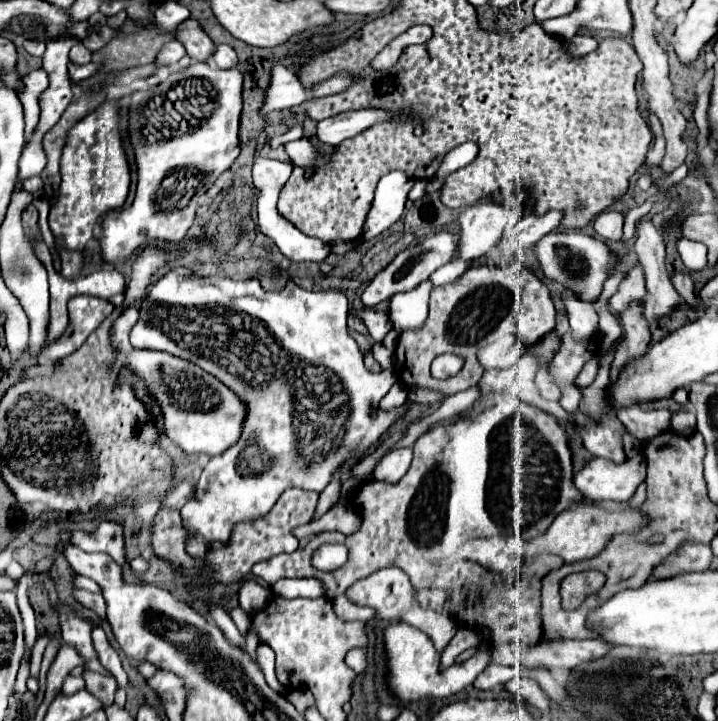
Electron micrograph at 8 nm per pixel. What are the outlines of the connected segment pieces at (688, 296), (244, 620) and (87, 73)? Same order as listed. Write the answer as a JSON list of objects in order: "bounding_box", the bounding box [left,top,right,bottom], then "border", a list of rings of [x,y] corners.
[{"bounding_box":[671,271,699,309],"border":[[[679,271],[679,273],[671,275],[671,283],[675,285],[677,293],[687,301],[687,305],[689,305],[691,309],[697,309],[699,299],[697,299],[697,295],[695,295],[695,281],[693,281],[691,273],[681,273],[681,271]]]},{"bounding_box":[229,607,251,635],"border":[[[235,607],[235,609],[231,609],[229,617],[233,619],[233,623],[235,623],[237,629],[241,631],[241,635],[245,635],[247,629],[249,629],[249,625],[251,625],[251,617],[249,617],[249,613],[245,613],[241,607]]]},{"bounding_box":[69,63,101,84],"border":[[[69,63],[69,80],[74,84],[91,77],[91,75],[93,75],[95,71],[99,71],[99,69],[101,69],[101,67],[99,67],[99,65],[93,65],[93,63],[89,63],[89,65],[75,65],[73,63]]]}]

